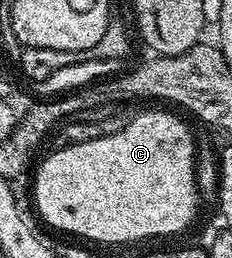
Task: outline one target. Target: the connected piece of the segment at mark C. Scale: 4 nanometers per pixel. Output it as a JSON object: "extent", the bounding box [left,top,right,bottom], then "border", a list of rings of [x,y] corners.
{"extent":[34,110,201,242],"border":[[[147,110],[144,114],[139,114],[136,118],[133,116],[127,118],[127,123],[125,124],[125,128],[121,128],[121,132],[113,132],[109,136],[101,136],[97,140],[85,140],[81,144],[71,144],[63,150],[56,150],[54,152],[48,153],[48,158],[44,160],[43,163],[38,166],[34,171],[35,174],[35,206],[39,209],[39,214],[44,218],[45,221],[48,222],[51,226],[56,226],[59,230],[64,230],[67,234],[76,234],[79,237],[79,240],[85,240],[81,238],[92,238],[95,242],[135,242],[138,238],[159,238],[162,234],[179,234],[183,229],[186,228],[187,225],[190,224],[191,221],[195,218],[195,209],[198,208],[199,204],[201,205],[201,197],[199,195],[198,184],[195,181],[195,170],[197,167],[197,155],[195,156],[195,138],[191,135],[191,130],[186,126],[185,123],[182,122],[181,119],[178,118],[175,114],[170,114],[167,110]]]}

